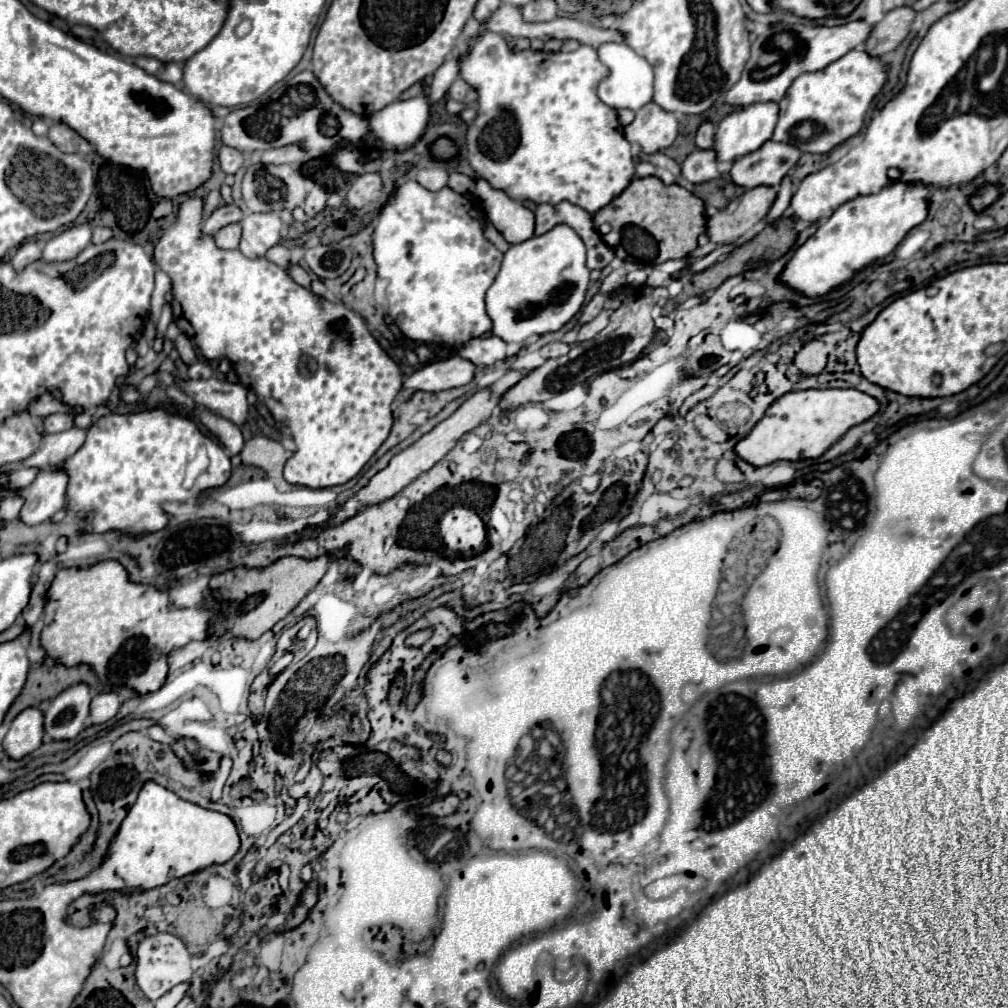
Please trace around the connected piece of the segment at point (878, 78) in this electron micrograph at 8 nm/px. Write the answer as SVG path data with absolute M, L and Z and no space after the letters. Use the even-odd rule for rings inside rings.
M849 50L845 56L831 62L827 68L819 72L801 74L779 102L781 110L779 122L773 132L773 140L797 146L801 152L831 152L835 146L843 144L861 130L873 98L883 90L887 82L887 72L889 64L885 60L871 56L865 50ZM807 120L813 126L813 136L809 140L803 140L795 132Z

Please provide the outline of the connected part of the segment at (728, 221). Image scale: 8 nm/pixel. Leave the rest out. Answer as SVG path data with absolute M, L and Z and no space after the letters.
M757 186L747 190L743 196L731 200L727 208L709 218L707 238L717 244L737 242L765 218L771 204L775 202L775 196L777 190L773 186Z

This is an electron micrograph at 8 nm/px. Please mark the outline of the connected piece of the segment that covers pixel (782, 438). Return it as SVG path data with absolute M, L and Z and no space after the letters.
M847 388L829 390L799 390L781 396L769 406L757 426L737 442L737 454L753 466L773 464L777 460L819 458L829 450L851 426L857 426L879 412L879 402L865 392Z

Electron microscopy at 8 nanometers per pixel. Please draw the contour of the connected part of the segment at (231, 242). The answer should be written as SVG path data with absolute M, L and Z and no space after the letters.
M229 224L215 234L215 244L219 248L237 248L239 240L241 240L241 226L239 224Z

